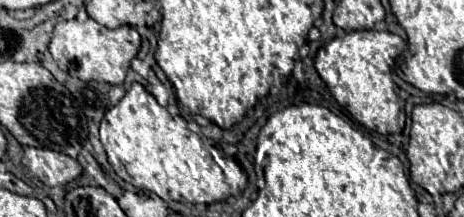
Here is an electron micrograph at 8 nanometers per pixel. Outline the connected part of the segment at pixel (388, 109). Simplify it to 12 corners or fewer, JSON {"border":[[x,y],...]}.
{"border":[[355,30],[315,68],[353,120],[404,129],[392,68],[405,42]]}

